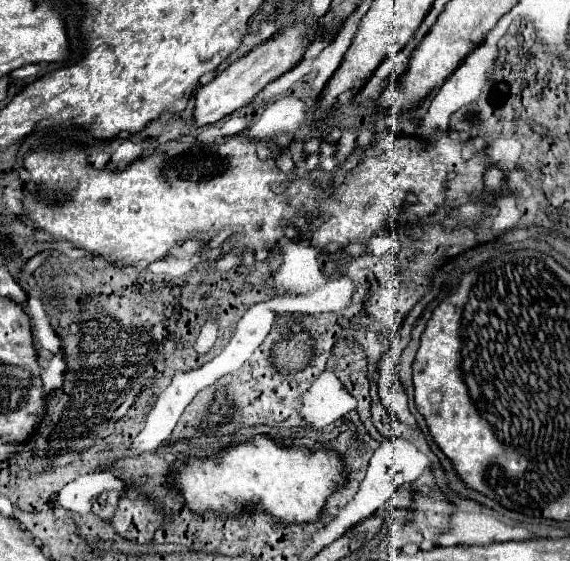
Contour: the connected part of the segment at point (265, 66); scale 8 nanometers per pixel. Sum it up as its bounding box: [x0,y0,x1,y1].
[194,22,306,126]

